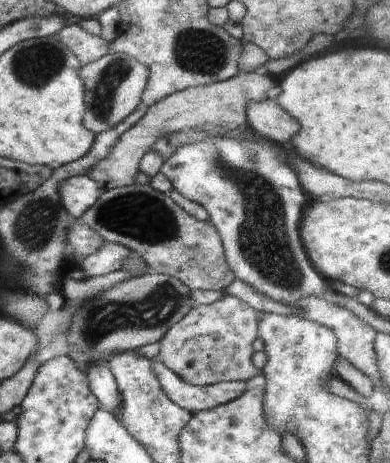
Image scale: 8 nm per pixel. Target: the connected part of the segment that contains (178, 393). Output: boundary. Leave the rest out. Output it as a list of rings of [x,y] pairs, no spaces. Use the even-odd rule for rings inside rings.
[[[153,359],[154,372],[169,399],[191,414],[211,409],[240,397],[246,389],[246,381],[223,381],[198,387],[187,384],[161,361]]]

